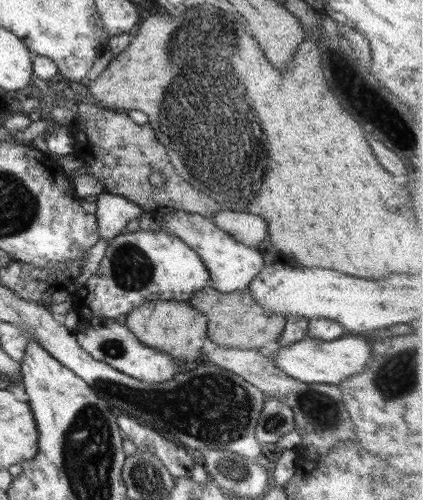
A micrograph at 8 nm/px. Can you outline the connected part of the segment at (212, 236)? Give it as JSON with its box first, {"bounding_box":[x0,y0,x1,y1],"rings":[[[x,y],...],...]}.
{"bounding_box":[159,210,265,294],"rings":[[[174,210],[162,216],[159,226],[162,231],[177,236],[186,246],[198,253],[206,265],[206,270],[210,272],[211,287],[222,294],[248,287],[265,263],[264,253],[258,247],[250,248],[238,242],[231,234],[216,227],[212,219],[200,214]]]}

